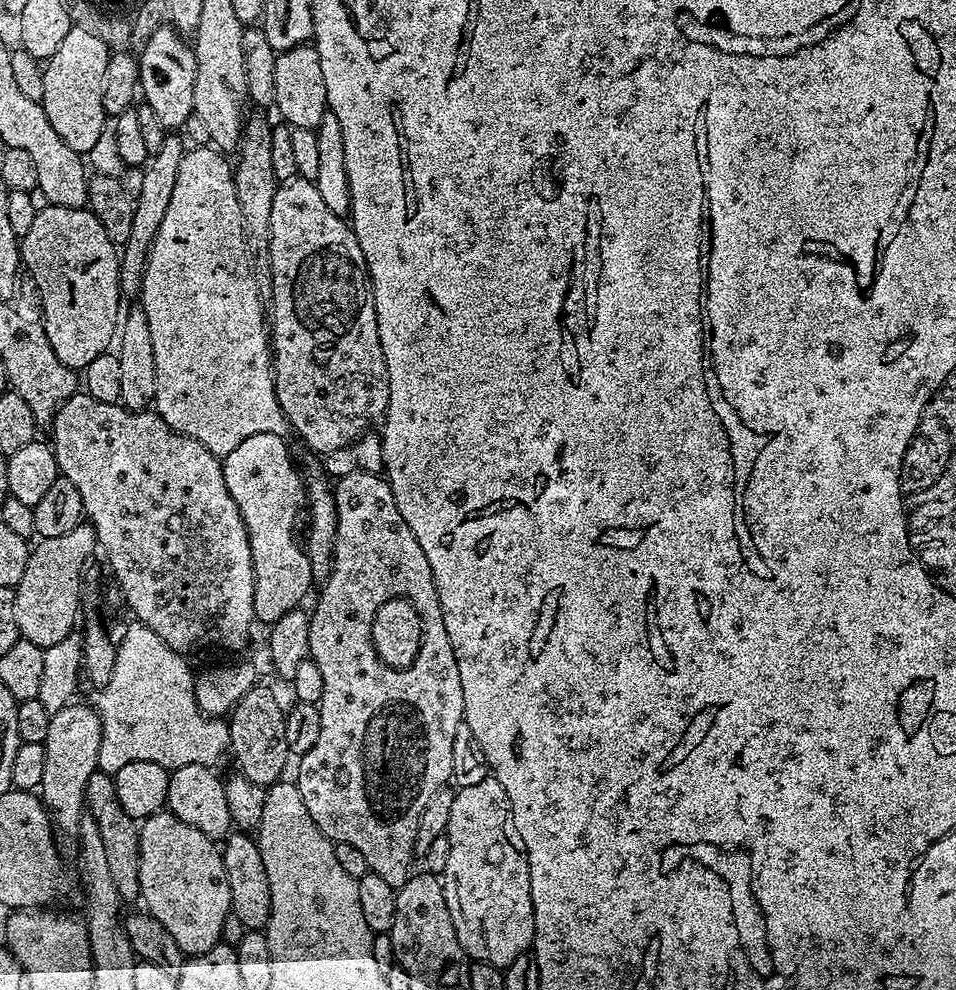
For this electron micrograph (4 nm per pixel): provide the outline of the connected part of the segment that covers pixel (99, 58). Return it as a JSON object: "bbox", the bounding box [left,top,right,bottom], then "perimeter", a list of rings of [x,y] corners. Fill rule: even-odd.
{"bbox":[40,27,110,154],"perimeter":[[[72,27],[70,34],[62,38],[62,46],[43,65],[42,98],[40,103],[50,118],[50,126],[58,138],[70,146],[70,150],[81,154],[91,153],[94,142],[104,133],[106,113],[104,111],[104,83],[110,49],[102,38],[87,30]]]}

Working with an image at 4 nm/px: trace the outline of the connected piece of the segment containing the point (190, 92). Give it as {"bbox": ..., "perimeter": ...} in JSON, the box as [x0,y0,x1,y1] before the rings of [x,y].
{"bbox":[138,26,196,130],"perimeter":[[[162,26],[154,30],[138,52],[140,62],[140,86],[143,103],[148,104],[162,126],[167,130],[184,128],[194,114],[194,74],[196,73],[196,50],[184,40],[175,27]]]}

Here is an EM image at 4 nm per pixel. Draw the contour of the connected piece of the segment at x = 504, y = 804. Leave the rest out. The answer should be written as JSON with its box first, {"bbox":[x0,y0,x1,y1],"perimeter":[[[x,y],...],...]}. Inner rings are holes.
{"bbox":[442,775,536,970],"perimeter":[[[488,775],[484,781],[474,786],[466,786],[465,788],[457,787],[455,789],[456,797],[454,798],[454,806],[450,806],[450,822],[448,823],[447,838],[450,842],[450,858],[446,858],[446,870],[442,874],[444,881],[444,893],[446,894],[446,910],[450,910],[450,922],[454,922],[454,930],[458,934],[458,942],[462,946],[462,950],[467,954],[469,961],[479,962],[481,964],[492,964],[495,968],[501,970],[507,968],[510,962],[514,962],[514,958],[525,955],[533,947],[536,939],[536,927],[534,926],[534,902],[532,901],[532,895],[530,894],[530,866],[528,865],[528,855],[524,853],[524,843],[522,842],[522,834],[518,834],[518,826],[514,826],[514,814],[512,813],[512,807],[510,806],[510,798],[506,798],[506,790],[502,790],[502,782],[498,782],[496,777]]]}

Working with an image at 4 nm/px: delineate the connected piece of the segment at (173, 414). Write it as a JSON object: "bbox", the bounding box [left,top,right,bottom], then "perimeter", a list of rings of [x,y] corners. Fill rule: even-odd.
{"bbox":[138,147,289,458],"perimeter":[[[189,147],[184,153],[182,166],[178,170],[178,178],[174,181],[174,194],[170,198],[166,218],[162,218],[162,226],[158,226],[158,234],[154,238],[152,249],[148,255],[148,265],[144,271],[144,281],[140,287],[138,304],[144,309],[146,322],[150,322],[150,338],[154,341],[154,366],[158,366],[158,394],[154,401],[154,411],[171,428],[202,442],[202,446],[206,446],[206,450],[223,458],[230,454],[230,450],[238,450],[238,446],[242,446],[242,442],[246,442],[246,438],[254,438],[254,434],[284,436],[289,431],[289,427],[282,406],[276,397],[276,378],[272,371],[270,332],[266,327],[266,305],[260,301],[258,286],[254,286],[254,274],[246,254],[246,242],[242,230],[242,210],[236,193],[234,168],[225,153],[215,147],[207,147]]]}

